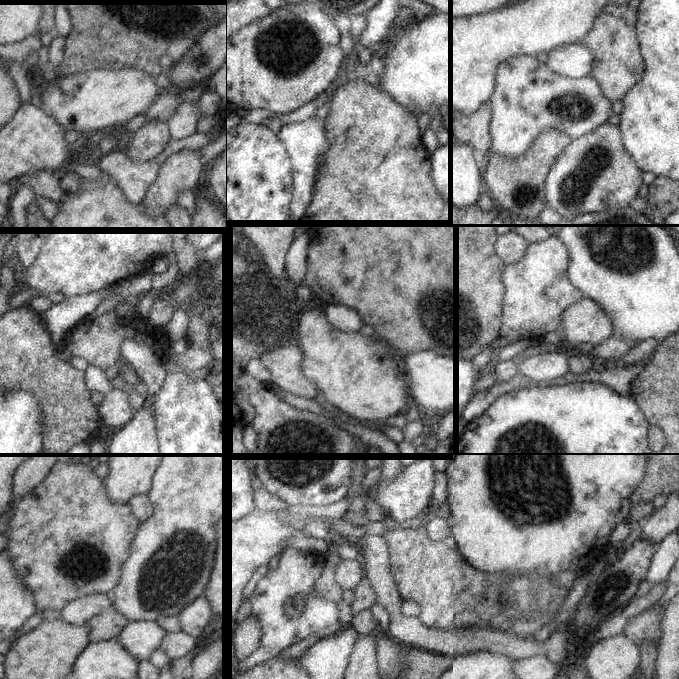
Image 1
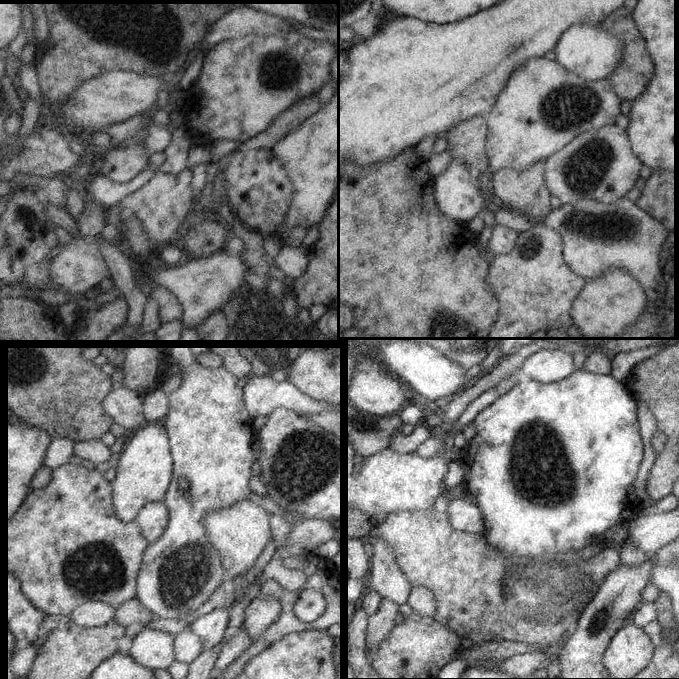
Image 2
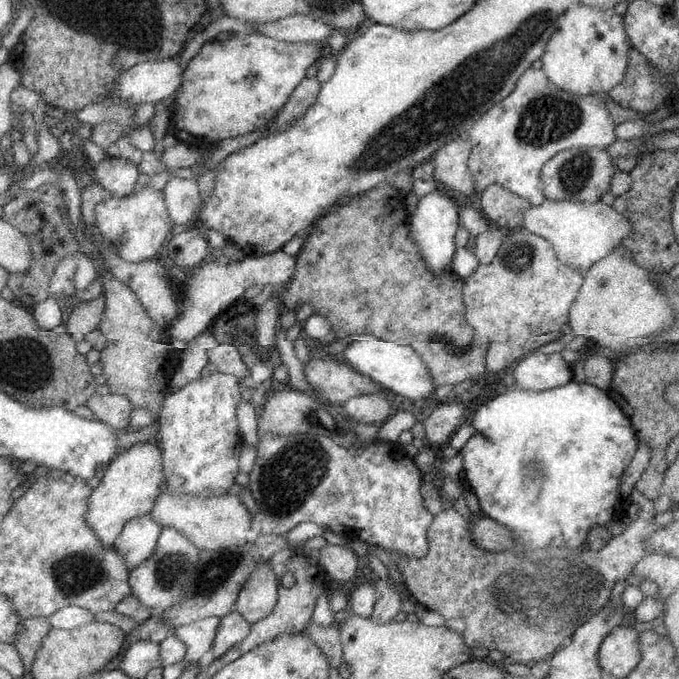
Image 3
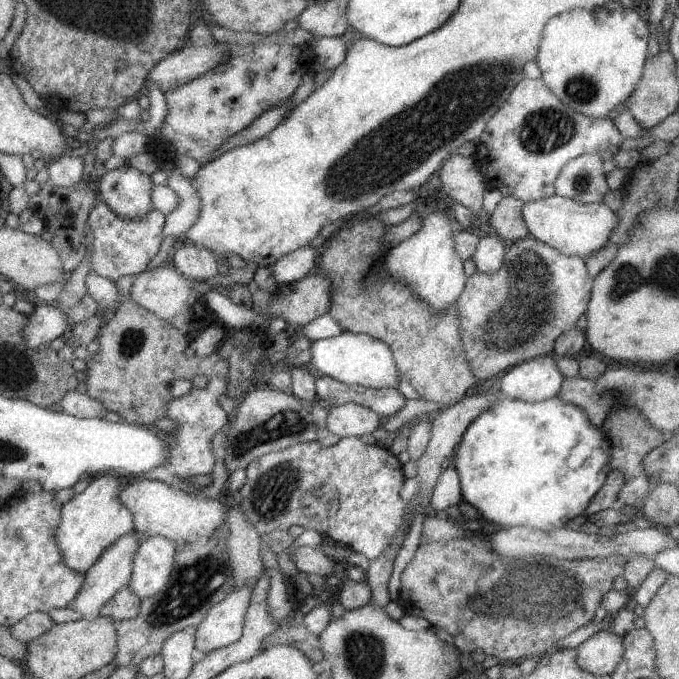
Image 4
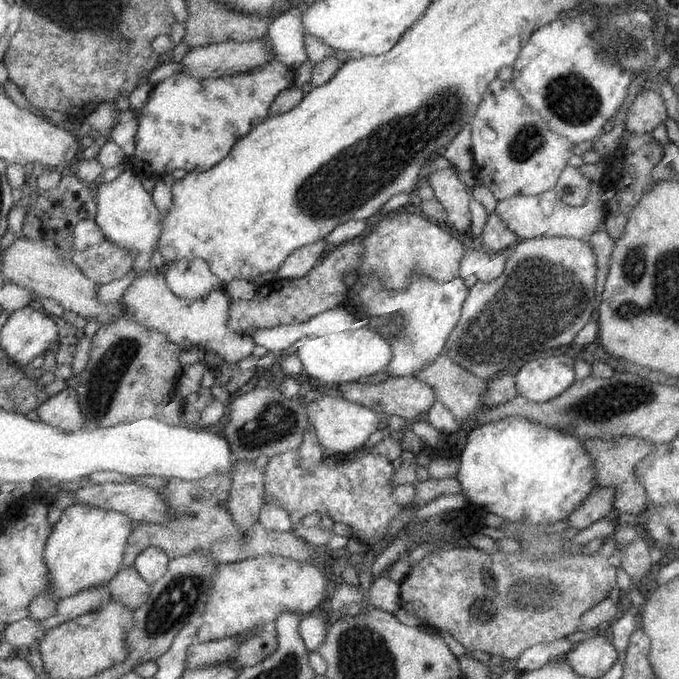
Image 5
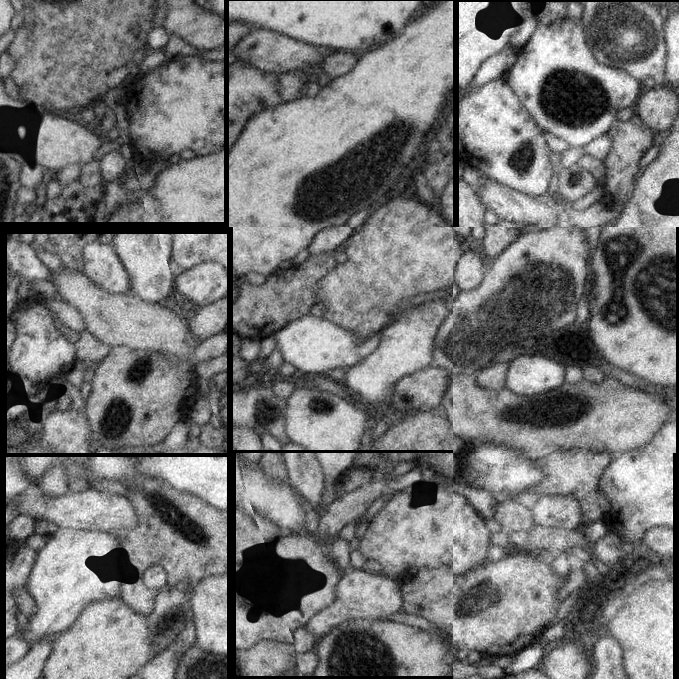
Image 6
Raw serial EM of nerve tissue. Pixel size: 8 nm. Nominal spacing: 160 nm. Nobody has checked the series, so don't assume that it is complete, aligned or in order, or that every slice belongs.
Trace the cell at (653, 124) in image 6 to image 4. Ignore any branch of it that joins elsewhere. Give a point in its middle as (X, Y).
(658, 94)

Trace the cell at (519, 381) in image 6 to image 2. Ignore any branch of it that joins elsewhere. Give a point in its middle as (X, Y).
(549, 366)

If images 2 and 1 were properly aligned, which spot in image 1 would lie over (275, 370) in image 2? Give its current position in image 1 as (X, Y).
(266, 366)

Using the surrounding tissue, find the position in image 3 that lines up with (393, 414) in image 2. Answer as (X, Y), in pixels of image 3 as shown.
(387, 419)

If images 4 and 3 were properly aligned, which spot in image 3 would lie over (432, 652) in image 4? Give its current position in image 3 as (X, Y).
(441, 652)

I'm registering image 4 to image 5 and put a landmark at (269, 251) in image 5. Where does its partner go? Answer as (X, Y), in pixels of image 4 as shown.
(276, 248)

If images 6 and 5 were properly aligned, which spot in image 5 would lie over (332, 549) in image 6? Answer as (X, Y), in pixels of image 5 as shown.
(332, 556)

